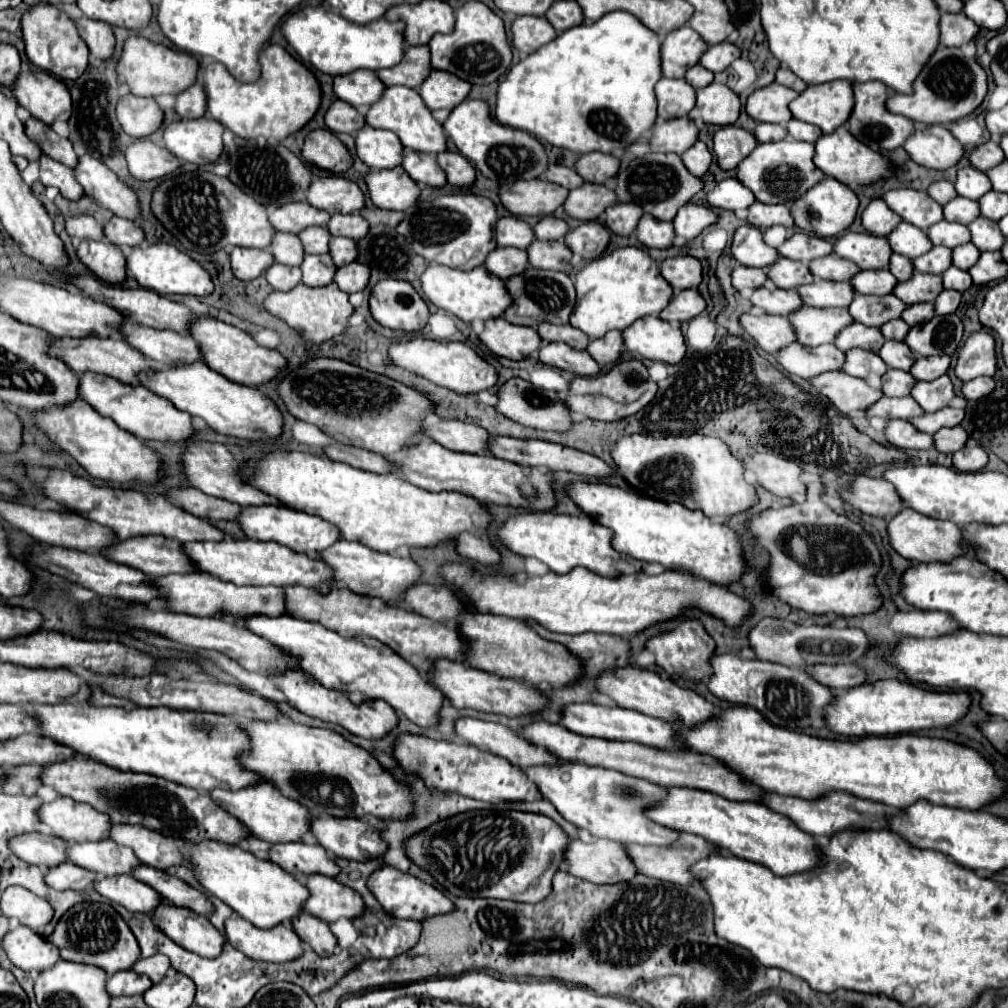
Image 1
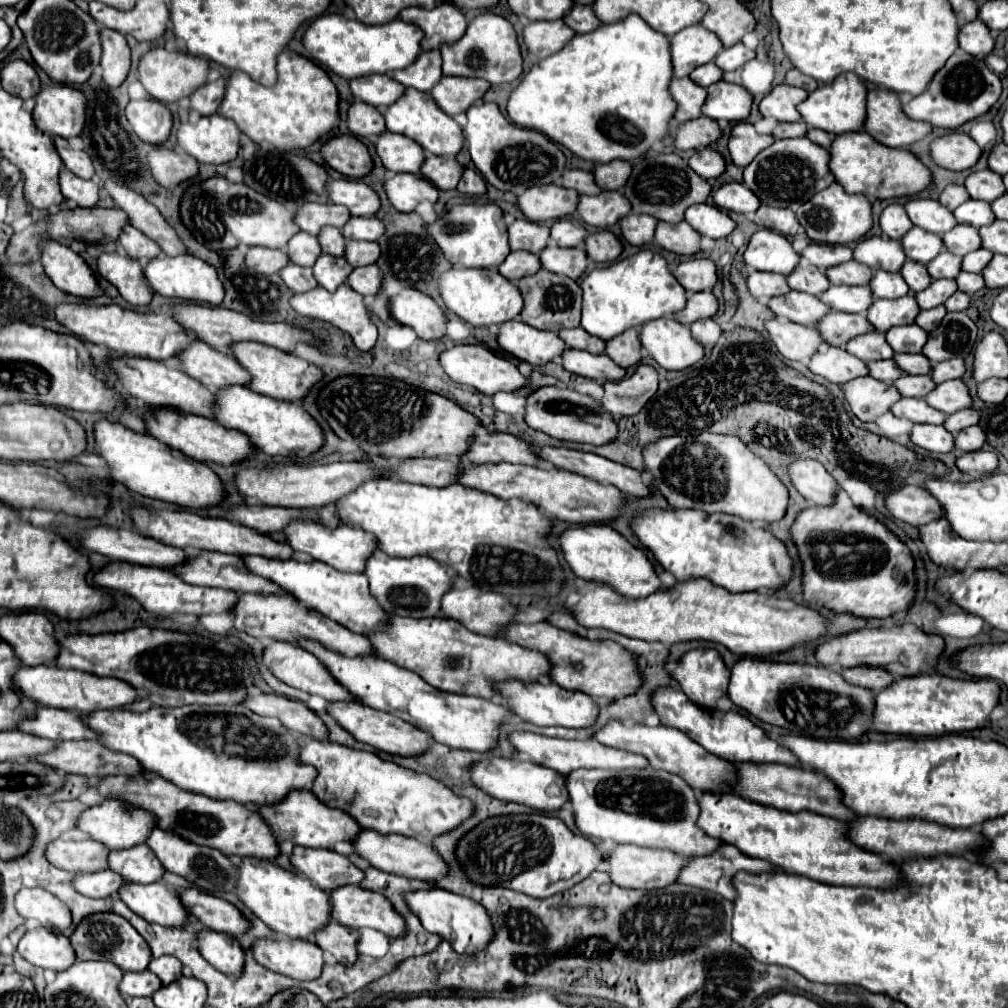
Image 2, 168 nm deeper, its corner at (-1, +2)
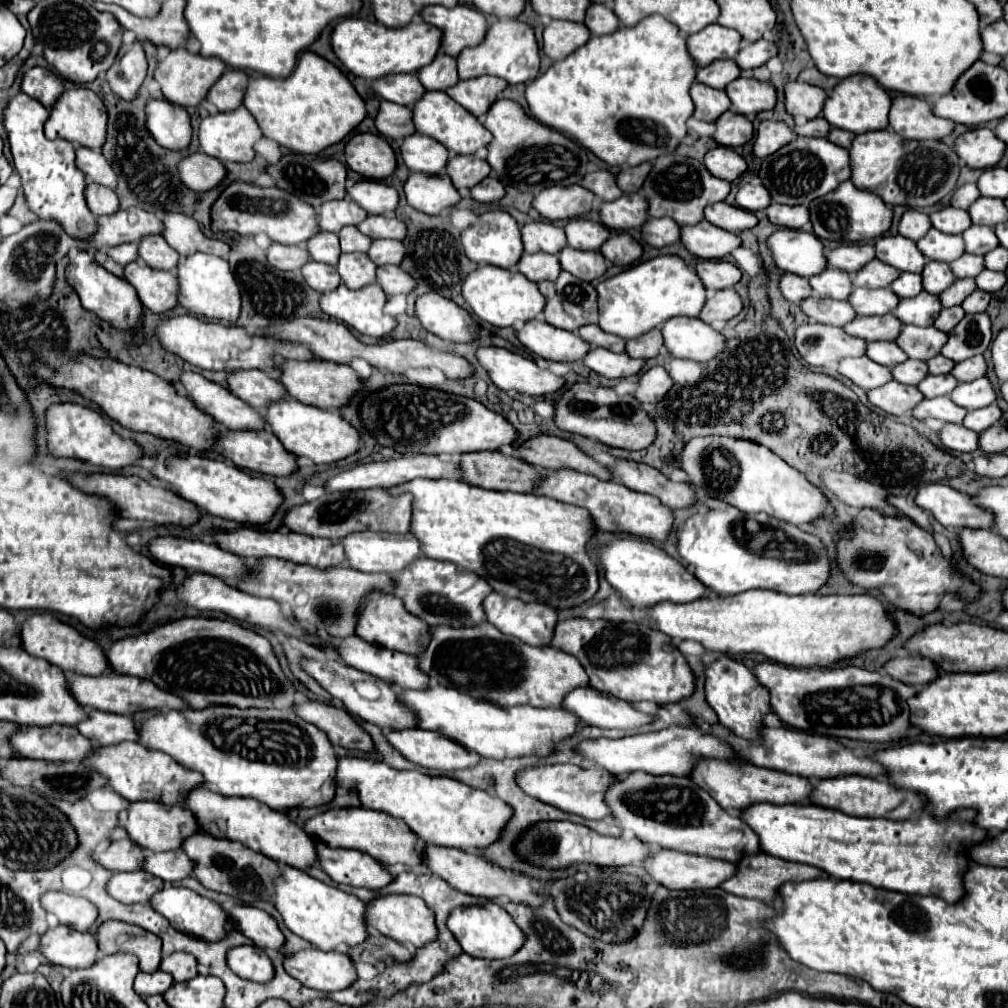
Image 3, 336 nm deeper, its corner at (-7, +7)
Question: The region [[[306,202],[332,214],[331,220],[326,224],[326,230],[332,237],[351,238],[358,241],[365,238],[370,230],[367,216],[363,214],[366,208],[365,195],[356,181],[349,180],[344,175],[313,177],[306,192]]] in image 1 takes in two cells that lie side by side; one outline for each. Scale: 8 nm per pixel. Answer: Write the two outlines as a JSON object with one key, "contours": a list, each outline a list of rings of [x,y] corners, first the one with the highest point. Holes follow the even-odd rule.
{"contours":[[[[344,175],[313,177],[306,192],[306,202],[332,215],[360,213],[366,208],[361,188]]],[[[363,212],[346,215],[334,214],[326,224],[326,230],[332,237],[351,238],[351,240],[358,241],[367,236],[370,225]]]]}

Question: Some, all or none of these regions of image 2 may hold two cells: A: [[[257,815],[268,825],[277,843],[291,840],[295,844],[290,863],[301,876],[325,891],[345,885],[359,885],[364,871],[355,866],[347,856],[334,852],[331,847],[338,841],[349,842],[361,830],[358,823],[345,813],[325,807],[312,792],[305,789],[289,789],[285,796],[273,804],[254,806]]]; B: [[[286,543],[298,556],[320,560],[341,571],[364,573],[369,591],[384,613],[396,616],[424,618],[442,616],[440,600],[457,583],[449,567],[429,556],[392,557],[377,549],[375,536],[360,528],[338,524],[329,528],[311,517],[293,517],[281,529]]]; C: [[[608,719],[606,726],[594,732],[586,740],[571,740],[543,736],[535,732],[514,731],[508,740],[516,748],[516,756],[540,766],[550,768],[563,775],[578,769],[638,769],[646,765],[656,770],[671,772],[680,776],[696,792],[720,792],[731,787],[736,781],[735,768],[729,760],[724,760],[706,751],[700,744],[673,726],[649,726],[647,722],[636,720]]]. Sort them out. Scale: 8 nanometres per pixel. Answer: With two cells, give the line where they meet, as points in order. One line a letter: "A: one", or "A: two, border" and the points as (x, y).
A: two, border (295, 846), (301, 845), (330, 849)
B: two, border (376, 549), (364, 559), (363, 572)
C: two, border (591, 737), (605, 746), (641, 755), (648, 764)

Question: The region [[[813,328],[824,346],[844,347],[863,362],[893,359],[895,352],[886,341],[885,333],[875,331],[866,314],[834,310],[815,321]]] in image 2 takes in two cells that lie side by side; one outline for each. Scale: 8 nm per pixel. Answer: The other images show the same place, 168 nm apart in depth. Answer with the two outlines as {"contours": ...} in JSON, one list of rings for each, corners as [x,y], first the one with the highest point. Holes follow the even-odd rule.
{"contours":[[[[837,310],[828,312],[826,316],[815,321],[813,328],[827,347],[843,347],[852,337],[874,330],[868,323],[866,314],[845,313]]],[[[875,330],[852,337],[843,347],[863,362],[893,359],[895,353],[886,341],[885,333]]]]}

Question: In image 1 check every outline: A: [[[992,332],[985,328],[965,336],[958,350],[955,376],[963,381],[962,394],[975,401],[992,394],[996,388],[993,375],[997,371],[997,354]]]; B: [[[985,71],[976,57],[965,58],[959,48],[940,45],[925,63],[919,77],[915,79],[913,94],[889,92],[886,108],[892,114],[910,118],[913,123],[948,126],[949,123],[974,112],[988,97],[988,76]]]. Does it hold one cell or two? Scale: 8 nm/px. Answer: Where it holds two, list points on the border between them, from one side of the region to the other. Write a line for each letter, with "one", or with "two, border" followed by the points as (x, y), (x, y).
A: two, border (991, 377), (989, 375), (978, 375), (963, 383)
B: one

